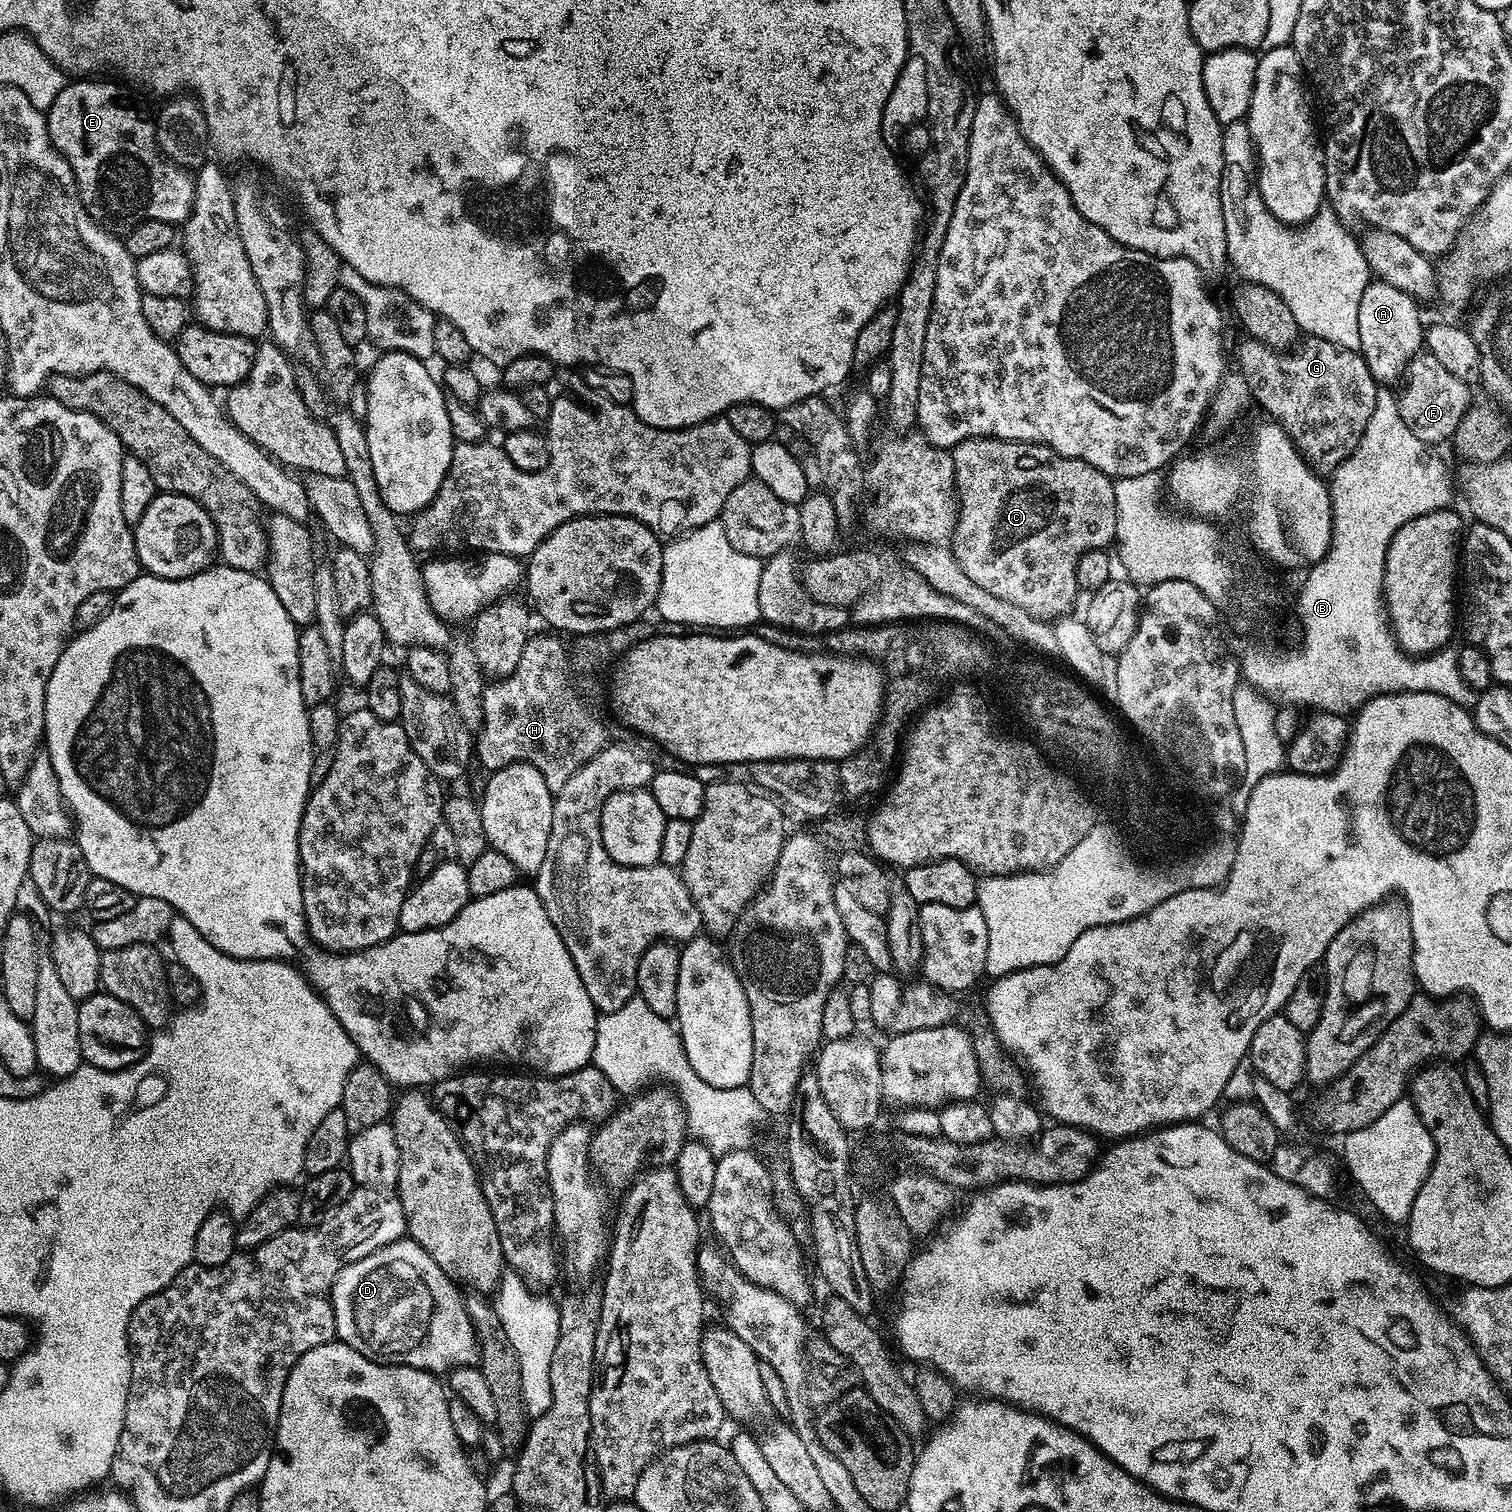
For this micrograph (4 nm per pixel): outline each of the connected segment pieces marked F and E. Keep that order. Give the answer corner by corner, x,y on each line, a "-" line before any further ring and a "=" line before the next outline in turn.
1426,350
1409,361
1406,367
1407,378
1396,401
1402,422
1410,426
1414,438
1418,438
1423,444
1437,446
1443,440
1451,441
1458,430
1458,422
1462,422
1470,403
1469,385
1454,378
1454,374
1450,374
1450,370
1446,370
1446,366
1442,366
1442,362
1438,362
1438,358
1434,358
=
80,78
77,84
65,83
62,94
54,98
48,107
46,119
52,145
64,157
76,179
86,210
98,222
108,220
157,220
183,225
192,215
192,204
196,194
193,173
175,160
164,155
156,140
156,125
144,108
132,101
132,96
116,84
95,84
92,78

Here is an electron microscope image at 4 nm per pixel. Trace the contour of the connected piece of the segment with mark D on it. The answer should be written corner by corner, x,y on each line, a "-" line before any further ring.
401,1238
390,1242
345,1264
337,1274
332,1287
336,1340
380,1364
405,1364
433,1374
473,1367
478,1360
476,1332
472,1329
465,1299
460,1298
459,1290
452,1284
455,1284
453,1277
444,1272
416,1240

